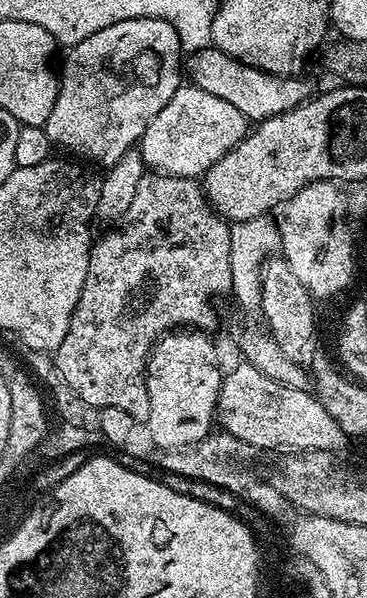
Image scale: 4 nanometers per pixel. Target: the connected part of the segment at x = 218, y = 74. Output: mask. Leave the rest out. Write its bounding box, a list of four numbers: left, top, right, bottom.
[187,44,315,124]

